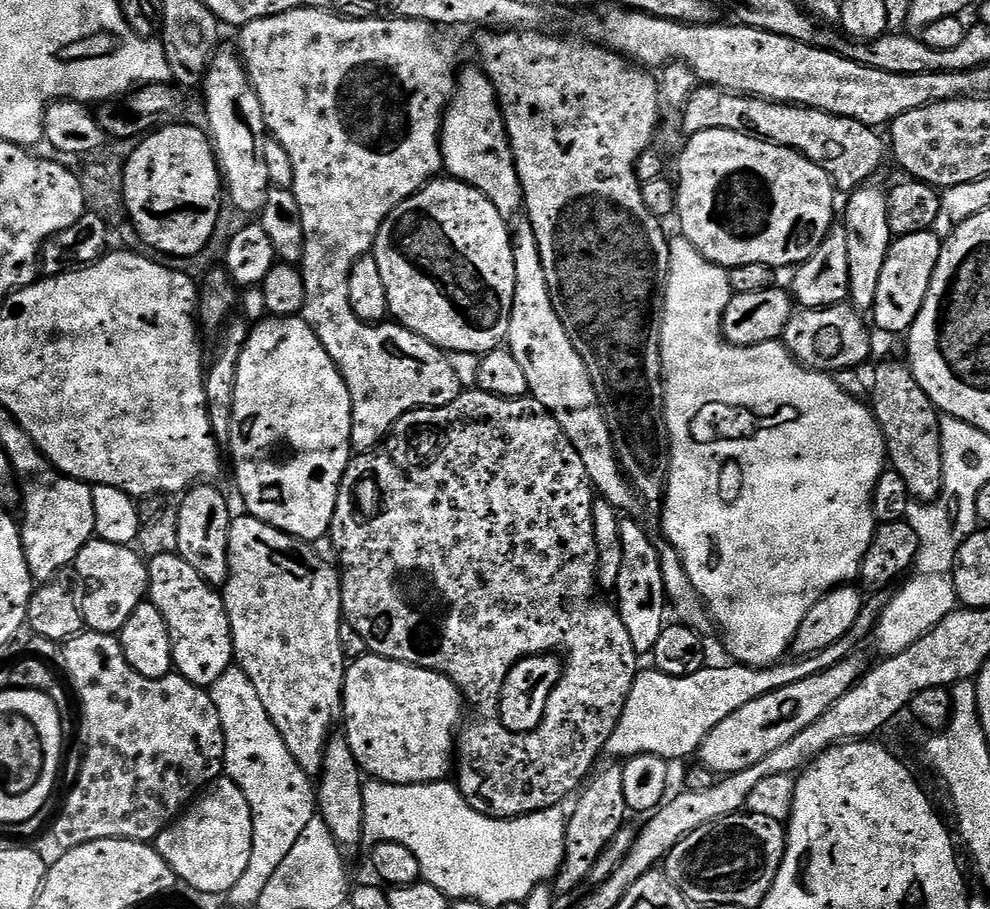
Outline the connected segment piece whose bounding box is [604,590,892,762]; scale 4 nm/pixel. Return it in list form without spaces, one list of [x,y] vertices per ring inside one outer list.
[[[888,590],[869,595],[862,606],[862,614],[858,614],[858,622],[854,622],[851,635],[834,646],[826,646],[826,650],[793,659],[793,664],[777,662],[766,668],[754,668],[751,664],[732,662],[729,668],[705,666],[682,678],[655,670],[637,671],[636,681],[630,686],[630,694],[622,710],[622,718],[618,718],[618,726],[614,726],[614,734],[610,734],[604,752],[623,758],[654,754],[669,762],[684,760],[687,756],[695,757],[710,730],[714,730],[722,718],[730,718],[734,710],[742,710],[742,706],[754,702],[754,698],[762,698],[774,690],[782,690],[782,686],[802,682],[802,678],[830,670],[830,666],[848,659],[857,651],[855,638],[864,640],[873,635],[880,621],[880,613],[890,601],[892,592]]]

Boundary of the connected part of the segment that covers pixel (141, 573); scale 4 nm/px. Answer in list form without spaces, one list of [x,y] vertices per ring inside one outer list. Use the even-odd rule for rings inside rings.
[[[93,538],[89,544],[82,546],[74,565],[74,573],[80,579],[78,599],[85,629],[101,632],[107,636],[118,634],[122,626],[126,626],[126,618],[134,614],[138,605],[145,603],[148,596],[148,565],[145,557],[141,556],[135,547],[127,544],[115,544],[99,538]]]

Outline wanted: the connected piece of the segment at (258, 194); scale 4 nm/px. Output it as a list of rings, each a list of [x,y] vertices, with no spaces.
[[[220,50],[213,56],[212,65],[204,75],[203,92],[204,108],[208,111],[206,128],[216,153],[216,163],[220,165],[227,199],[229,196],[233,206],[240,212],[259,214],[270,187],[266,165],[262,159],[262,142],[266,135],[264,115],[258,102],[258,94],[248,83],[248,74],[235,51]]]

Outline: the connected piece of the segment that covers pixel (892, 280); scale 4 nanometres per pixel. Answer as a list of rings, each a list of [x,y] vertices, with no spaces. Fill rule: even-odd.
[[[932,230],[897,236],[893,239],[886,254],[886,262],[882,262],[878,294],[874,294],[874,306],[870,313],[871,319],[876,319],[876,324],[882,331],[904,334],[912,327],[912,323],[922,310],[922,302],[926,302],[930,282],[938,266],[941,247],[941,238]]]

